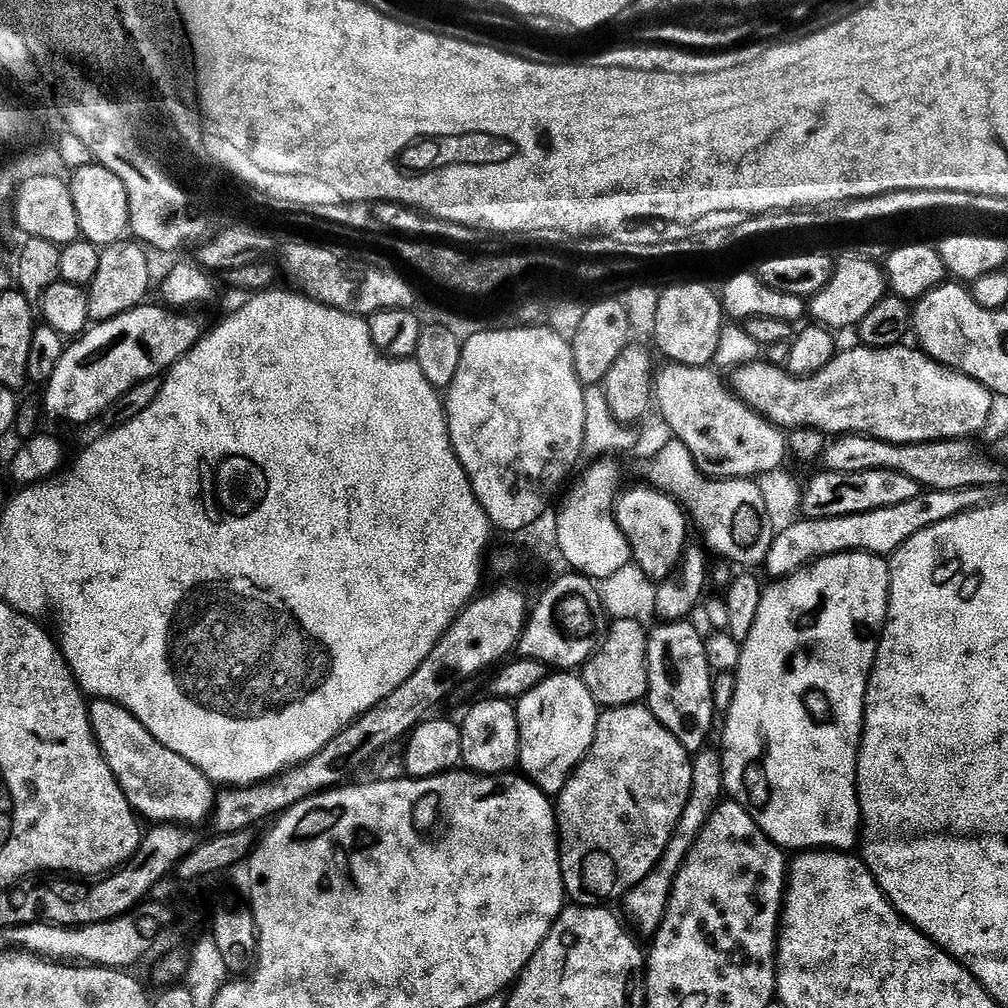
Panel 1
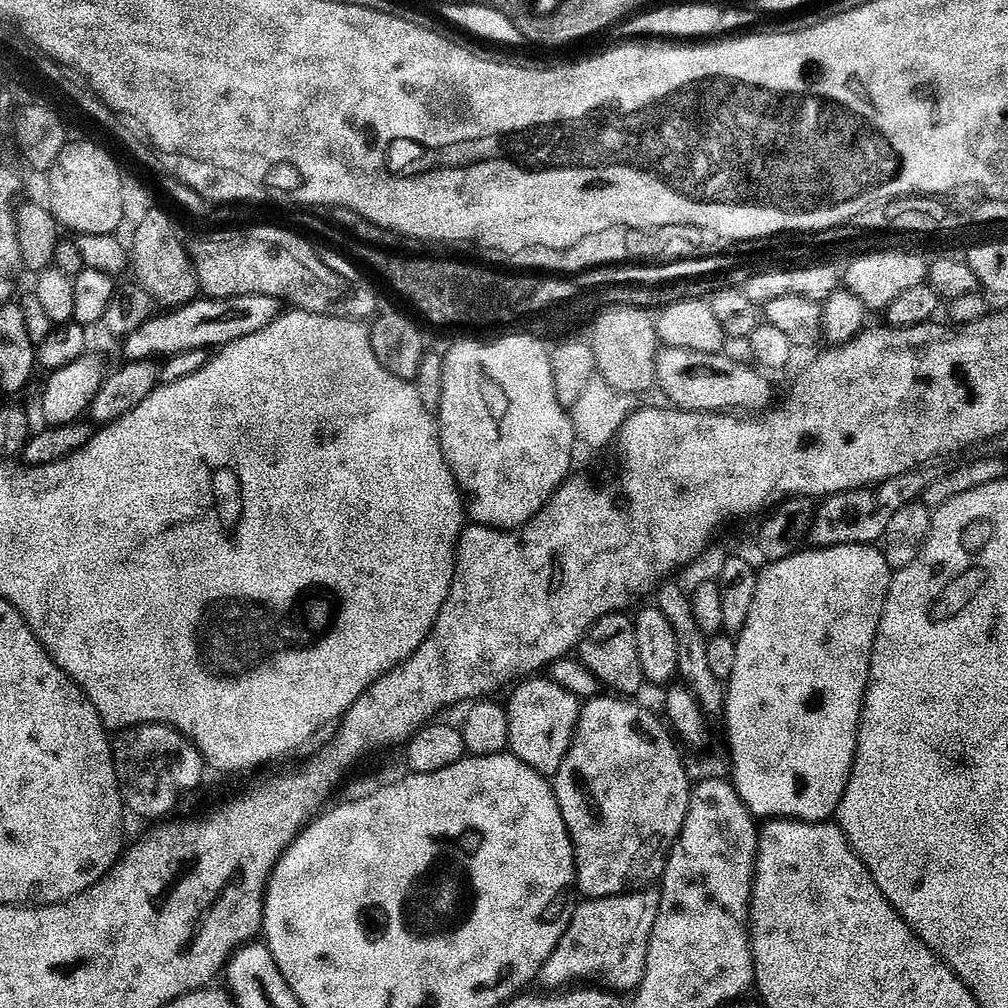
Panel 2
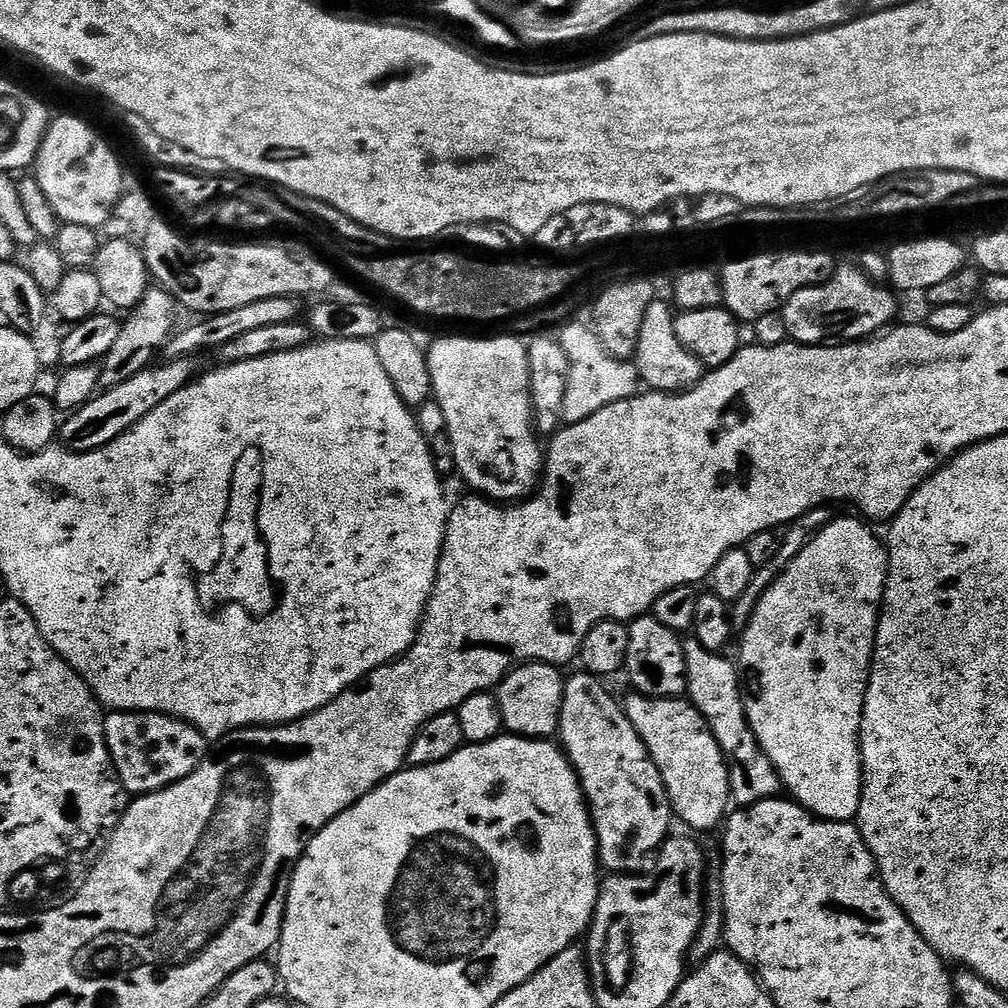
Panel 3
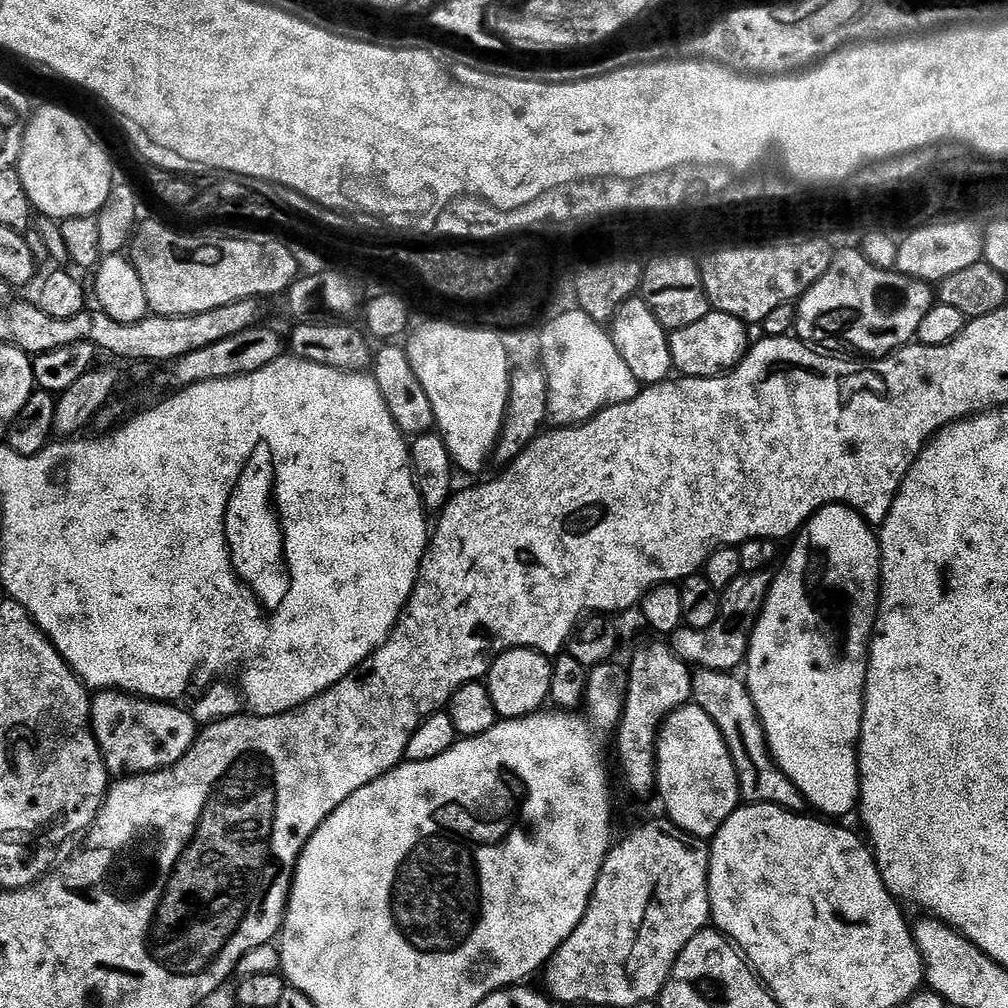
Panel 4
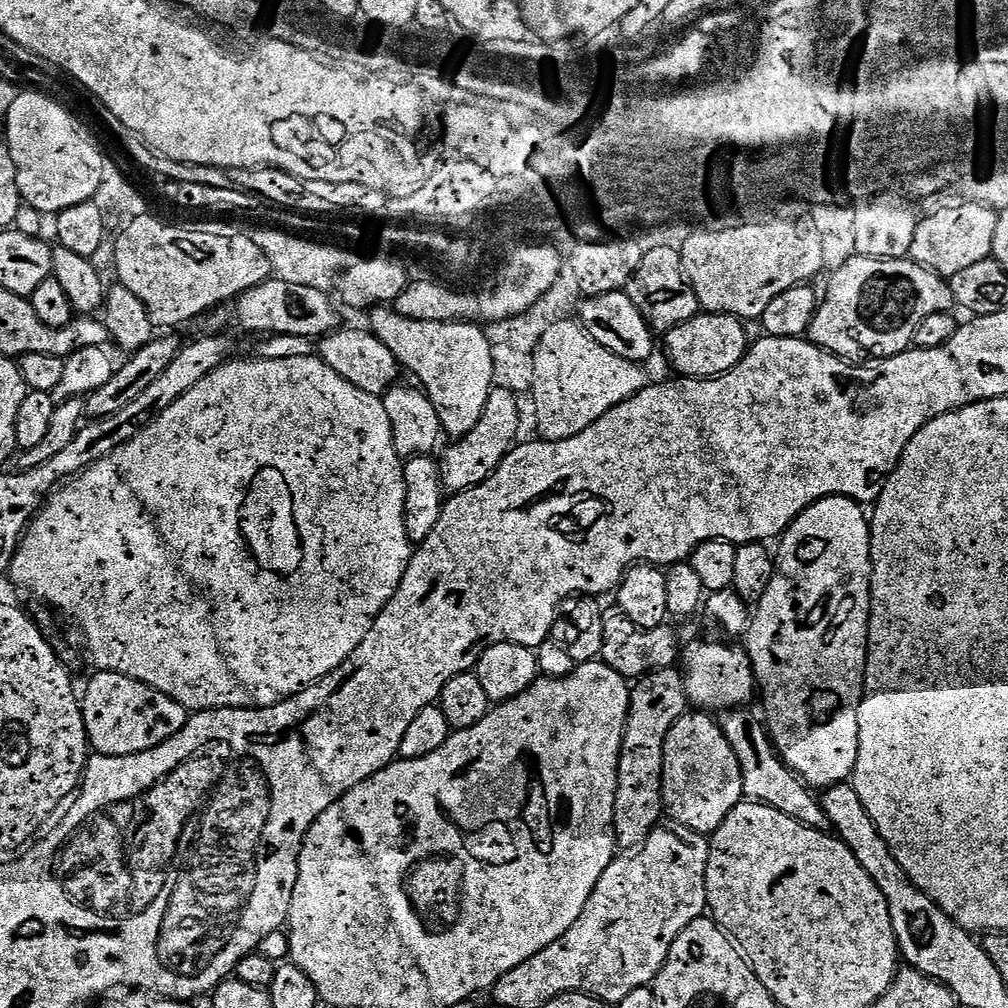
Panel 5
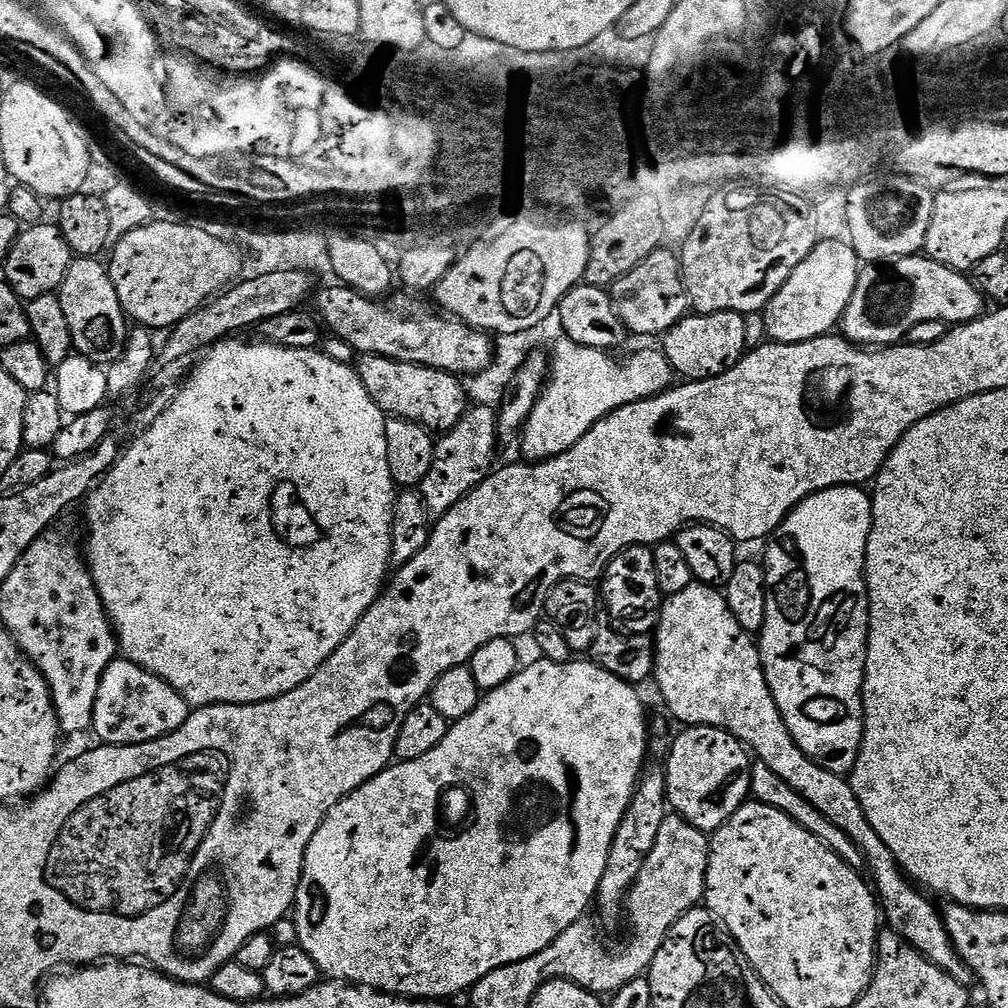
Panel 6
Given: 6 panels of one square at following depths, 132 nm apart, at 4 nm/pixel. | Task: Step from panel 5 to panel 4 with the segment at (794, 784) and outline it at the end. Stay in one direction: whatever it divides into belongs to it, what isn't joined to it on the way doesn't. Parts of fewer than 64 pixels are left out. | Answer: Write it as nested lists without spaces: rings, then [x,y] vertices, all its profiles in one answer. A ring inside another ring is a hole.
[[[700,670],[692,678],[692,700],[720,728],[720,733],[724,736],[724,741],[728,743],[728,749],[732,755],[732,760],[736,763],[736,773],[740,779],[740,795],[750,804],[773,804],[779,808],[785,808],[787,812],[803,813],[806,808],[806,801],[794,786],[794,782],[776,765],[772,759],[772,752],[768,748],[768,738],[764,735],[764,726],[760,722],[760,715],[756,713],[756,707],[752,701],[752,696],[748,692],[748,685],[743,679],[739,680],[739,675],[730,672],[709,672]]]

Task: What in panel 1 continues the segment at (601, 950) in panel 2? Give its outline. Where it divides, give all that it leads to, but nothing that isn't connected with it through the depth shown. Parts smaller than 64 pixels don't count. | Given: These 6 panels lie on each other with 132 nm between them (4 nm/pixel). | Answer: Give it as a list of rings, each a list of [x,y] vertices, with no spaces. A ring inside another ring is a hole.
[[[705,750],[692,756],[692,789],[690,790],[690,798],[686,802],[686,810],[682,810],[682,818],[678,818],[676,832],[670,838],[662,858],[652,867],[652,873],[646,878],[642,878],[642,882],[638,882],[638,886],[634,886],[628,891],[627,896],[623,897],[622,904],[628,907],[629,917],[627,916],[627,919],[629,921],[632,919],[636,923],[637,929],[635,928],[635,931],[637,933],[645,932],[645,937],[651,938],[656,935],[658,926],[666,914],[666,906],[672,893],[674,878],[680,867],[686,862],[698,834],[706,826],[710,814],[717,804],[721,803],[722,797],[725,795],[724,767],[720,761],[720,752],[712,751]]]

